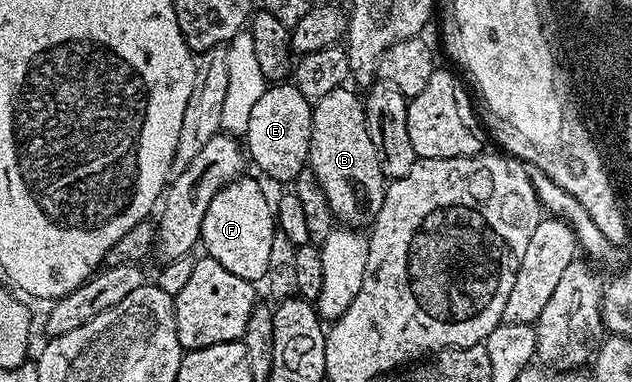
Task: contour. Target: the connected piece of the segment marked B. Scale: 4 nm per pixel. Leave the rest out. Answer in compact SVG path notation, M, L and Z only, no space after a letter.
M343 88L336 92L328 92L328 96L313 103L312 109L314 115L308 169L315 174L316 180L322 185L328 204L331 205L334 217L339 223L350 228L369 227L384 204L388 180L382 175L378 150L372 144L372 136L366 127L366 107L363 99L359 95L357 98L350 88Z

